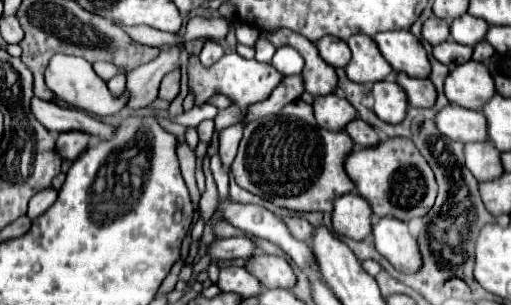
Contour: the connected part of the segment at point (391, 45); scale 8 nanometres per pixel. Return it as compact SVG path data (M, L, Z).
M410 31L378 33L374 41L396 73L406 73L418 79L430 75L428 53Z

